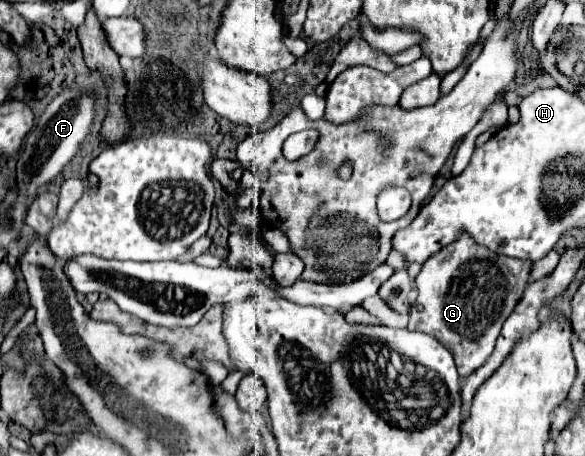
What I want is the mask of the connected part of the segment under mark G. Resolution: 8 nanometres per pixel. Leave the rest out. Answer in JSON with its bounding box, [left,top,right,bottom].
[409,233,533,377]

